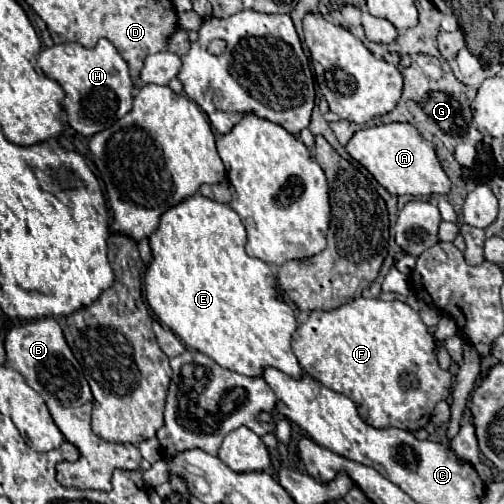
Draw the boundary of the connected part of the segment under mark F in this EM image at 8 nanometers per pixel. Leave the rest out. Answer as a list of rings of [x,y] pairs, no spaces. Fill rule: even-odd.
[[[359,297],[331,311],[311,311],[309,319],[293,333],[293,353],[309,377],[349,397],[357,405],[361,419],[377,429],[423,429],[433,415],[435,403],[451,395],[451,373],[439,367],[427,325],[421,321],[419,313],[403,301]]]

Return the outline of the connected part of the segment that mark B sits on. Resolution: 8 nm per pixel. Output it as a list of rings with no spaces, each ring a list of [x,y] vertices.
[[[45,317],[13,327],[5,337],[5,351],[7,351],[5,365],[19,371],[25,377],[27,385],[43,397],[63,437],[69,443],[73,443],[81,453],[81,457],[73,463],[57,463],[55,467],[57,481],[63,487],[83,489],[83,491],[85,489],[111,491],[111,475],[115,469],[127,469],[127,471],[139,469],[141,453],[135,445],[109,443],[93,433],[91,429],[93,395],[89,383],[83,375],[81,365],[77,363],[69,345],[65,343],[59,323],[53,317]]]

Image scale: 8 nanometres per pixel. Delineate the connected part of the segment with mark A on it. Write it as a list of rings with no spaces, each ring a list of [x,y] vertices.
[[[387,123],[359,129],[345,145],[347,153],[359,161],[391,195],[447,195],[451,181],[437,161],[435,149],[409,123]]]

